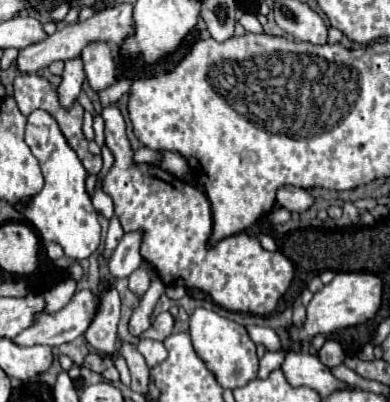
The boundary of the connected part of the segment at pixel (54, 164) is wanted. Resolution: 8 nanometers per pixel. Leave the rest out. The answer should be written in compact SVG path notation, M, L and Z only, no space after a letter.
M34 111L28 115L26 145L38 159L44 175L44 189L30 201L28 207L16 205L16 209L38 229L42 241L58 243L68 259L88 259L100 247L98 213L86 191L88 171L82 167L78 155L66 143L58 123L46 111Z

